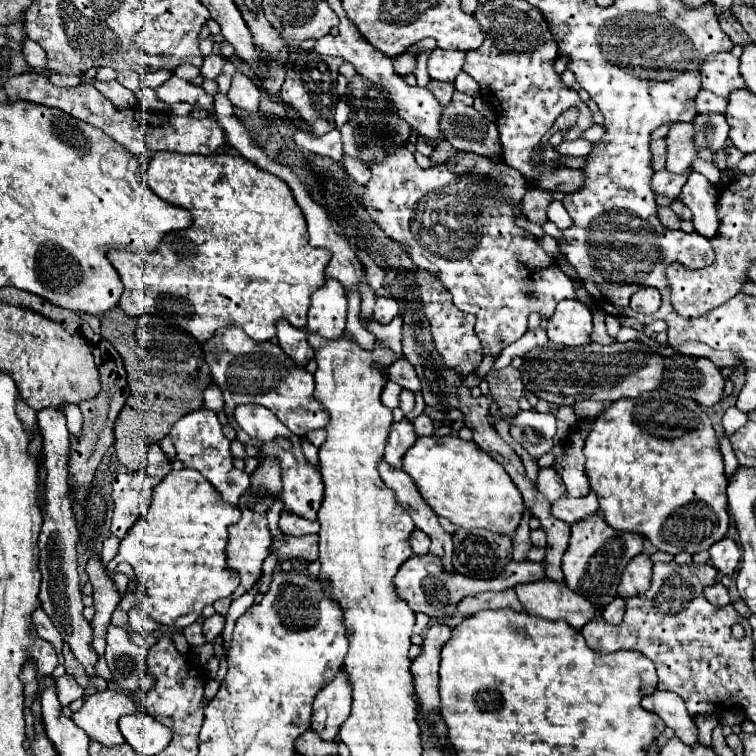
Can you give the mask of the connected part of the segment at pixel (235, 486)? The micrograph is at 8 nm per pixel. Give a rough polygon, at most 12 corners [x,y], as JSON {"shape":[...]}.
{"shape":[[212,410],[170,430],[176,458],[198,470],[228,504],[250,478],[232,464],[230,440]]}

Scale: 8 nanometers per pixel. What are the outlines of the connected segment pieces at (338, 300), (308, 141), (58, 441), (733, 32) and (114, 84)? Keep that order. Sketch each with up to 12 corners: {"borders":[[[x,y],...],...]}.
{"borders":[[[338,280],[312,296],[308,332],[344,334],[346,294]],[[338,128],[316,138],[294,132],[304,152],[332,158],[344,168],[344,150]],[[44,408],[40,606],[90,678],[64,412]],[[730,9],[718,16],[722,30],[734,44],[752,42],[732,16]],[[118,80],[92,84],[120,110],[138,102]]]}

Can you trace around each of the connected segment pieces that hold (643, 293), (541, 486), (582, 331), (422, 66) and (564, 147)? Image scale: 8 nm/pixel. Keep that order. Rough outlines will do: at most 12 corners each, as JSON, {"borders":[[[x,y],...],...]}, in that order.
{"borders":[[[640,288],[630,300],[634,312],[654,314],[660,308],[656,288]],[[554,468],[538,470],[536,488],[550,502],[566,496]],[[562,300],[546,334],[562,346],[590,342],[592,312]],[[430,52],[418,54],[414,76],[418,86],[426,86],[430,76],[426,72],[426,60]],[[578,138],[556,146],[562,156],[586,156],[592,142]]]}

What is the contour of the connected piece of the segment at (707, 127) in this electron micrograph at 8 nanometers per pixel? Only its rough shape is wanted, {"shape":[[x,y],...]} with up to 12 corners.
{"shape":[[702,112],[696,124],[698,158],[712,154],[728,140],[728,124],[720,112]]}

